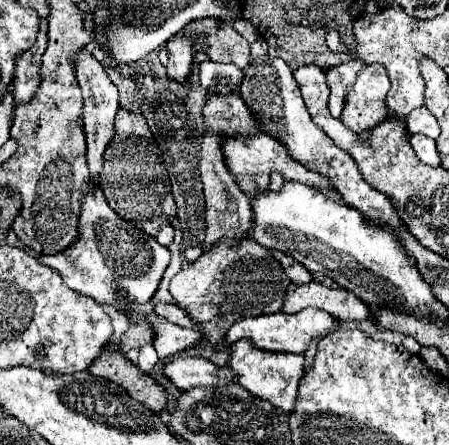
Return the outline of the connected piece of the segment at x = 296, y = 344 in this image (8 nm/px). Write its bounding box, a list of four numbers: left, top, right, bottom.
[224,308,338,354]

